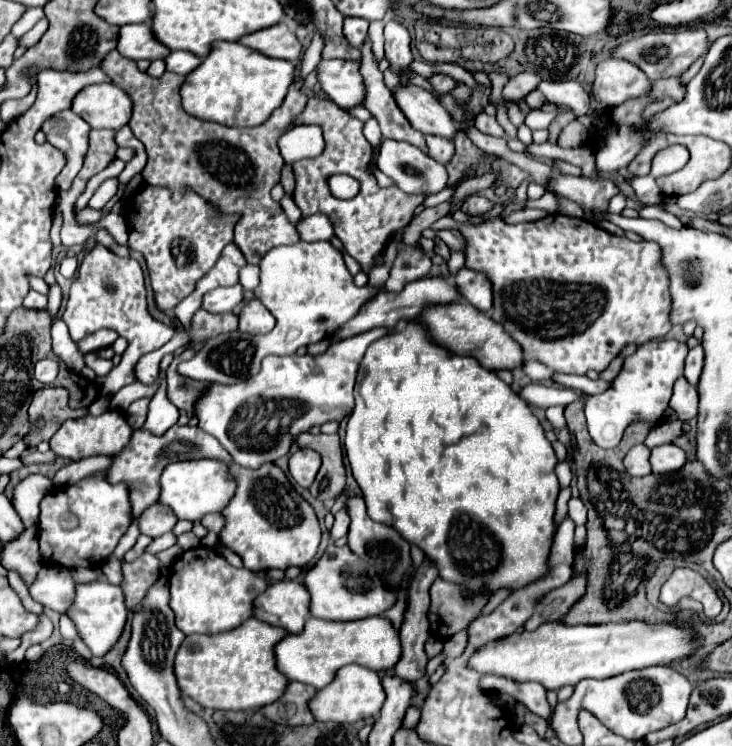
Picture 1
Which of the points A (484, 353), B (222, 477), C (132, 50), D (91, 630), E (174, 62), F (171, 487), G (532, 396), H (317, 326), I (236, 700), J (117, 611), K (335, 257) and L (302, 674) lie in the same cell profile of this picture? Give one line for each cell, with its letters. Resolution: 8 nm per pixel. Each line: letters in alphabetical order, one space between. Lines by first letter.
A
B F
C
D J
E
G
H K
I
L

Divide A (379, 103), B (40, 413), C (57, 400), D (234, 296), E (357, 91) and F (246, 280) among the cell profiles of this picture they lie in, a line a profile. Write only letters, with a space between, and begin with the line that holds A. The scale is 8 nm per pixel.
A
B C
D
E
F

